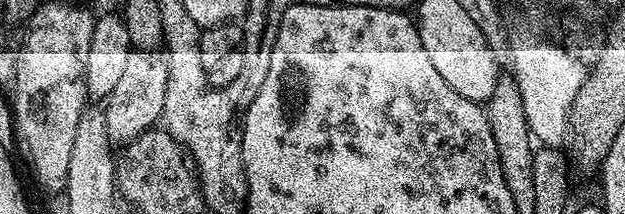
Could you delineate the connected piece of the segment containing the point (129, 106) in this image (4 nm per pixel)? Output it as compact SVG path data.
M131 50L126 69L104 100L106 129L111 145L125 146L162 120L164 96L168 94L168 57L162 50Z

